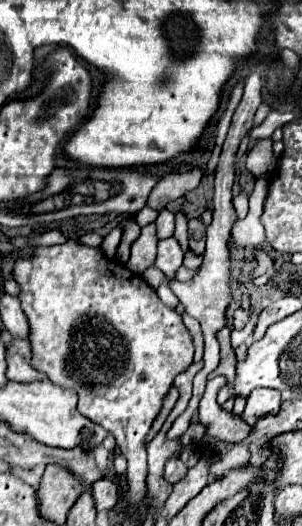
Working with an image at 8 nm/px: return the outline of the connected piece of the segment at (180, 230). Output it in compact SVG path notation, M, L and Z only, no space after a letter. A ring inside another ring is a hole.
M185 212L175 214L175 234L173 236L179 240L181 248L187 250L187 216L185 216Z

